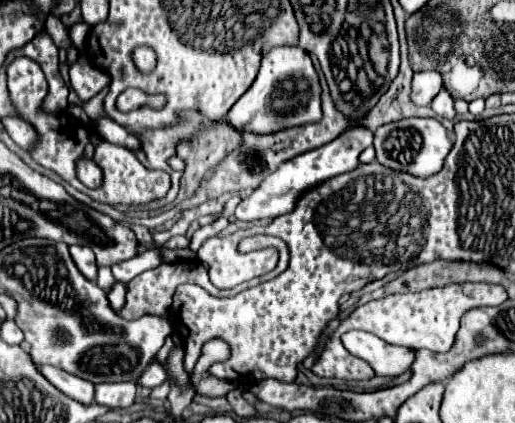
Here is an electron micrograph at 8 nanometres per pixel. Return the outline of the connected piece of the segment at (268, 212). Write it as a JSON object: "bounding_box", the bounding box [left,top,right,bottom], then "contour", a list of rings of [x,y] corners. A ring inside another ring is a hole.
{"bounding_box":[235,124,373,220],"contour":[[[361,124],[349,126],[343,134],[339,134],[339,138],[319,146],[319,150],[309,150],[307,154],[299,154],[299,158],[293,158],[291,162],[283,162],[283,166],[279,166],[277,172],[273,172],[271,176],[263,180],[263,186],[259,186],[249,198],[241,200],[241,204],[235,210],[235,218],[237,220],[261,220],[261,218],[275,218],[275,216],[291,212],[295,208],[297,198],[305,190],[325,182],[327,178],[355,170],[359,166],[359,154],[371,144],[373,144],[371,130],[367,130]]]}

